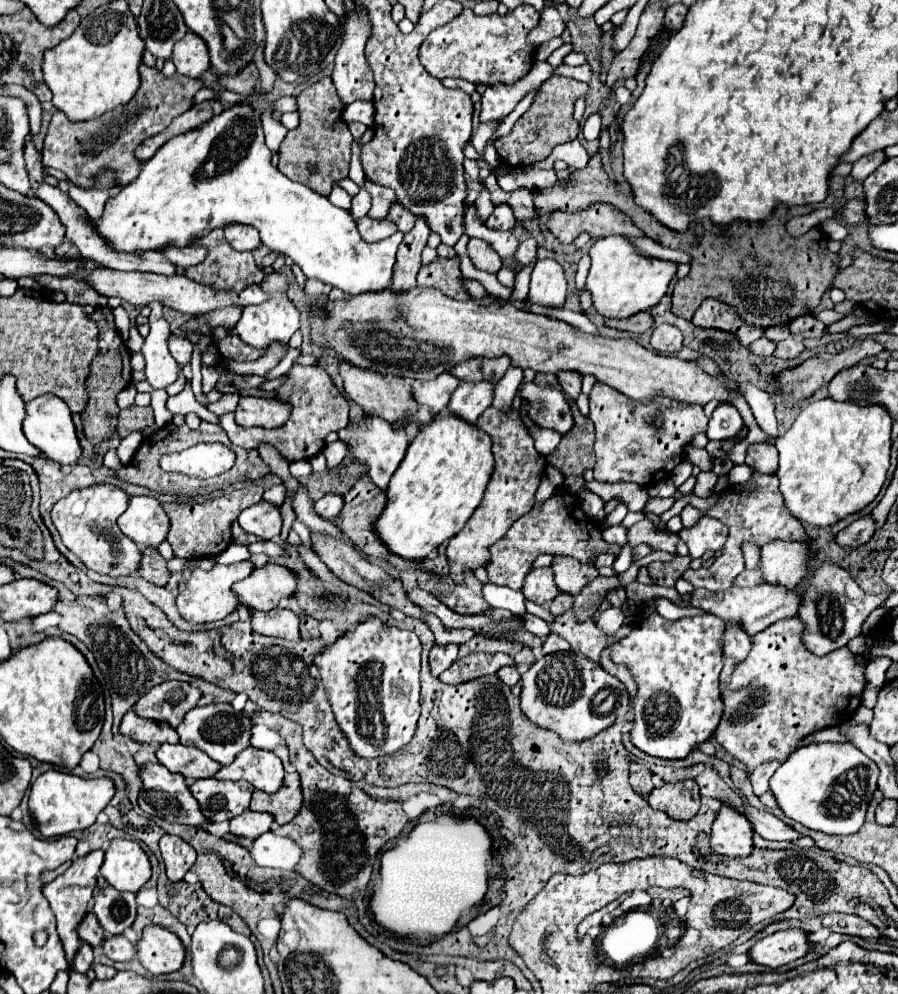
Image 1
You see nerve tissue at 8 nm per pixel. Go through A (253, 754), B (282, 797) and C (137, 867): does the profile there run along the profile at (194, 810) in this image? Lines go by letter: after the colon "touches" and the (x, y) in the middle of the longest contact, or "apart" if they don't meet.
A: apart
B: apart
C: apart

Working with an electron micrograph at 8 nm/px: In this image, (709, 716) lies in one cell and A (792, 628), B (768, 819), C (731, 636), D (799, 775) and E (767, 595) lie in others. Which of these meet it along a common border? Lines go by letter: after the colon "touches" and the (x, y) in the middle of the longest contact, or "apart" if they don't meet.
A: touches (721, 714)
B: apart
C: touches (722, 640)
D: apart
E: touches (718, 617)

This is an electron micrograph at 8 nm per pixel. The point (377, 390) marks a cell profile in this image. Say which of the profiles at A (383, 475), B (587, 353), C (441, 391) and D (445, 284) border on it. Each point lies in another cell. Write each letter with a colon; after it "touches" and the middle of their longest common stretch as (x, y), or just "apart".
A: touches (379, 417)
B: touches (371, 369)
C: touches (412, 395)
D: apart

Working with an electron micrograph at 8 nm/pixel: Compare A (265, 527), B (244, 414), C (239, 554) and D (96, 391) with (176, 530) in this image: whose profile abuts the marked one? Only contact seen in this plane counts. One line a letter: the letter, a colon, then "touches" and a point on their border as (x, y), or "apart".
A: touches (247, 507)
B: apart
C: touches (224, 549)
D: apart

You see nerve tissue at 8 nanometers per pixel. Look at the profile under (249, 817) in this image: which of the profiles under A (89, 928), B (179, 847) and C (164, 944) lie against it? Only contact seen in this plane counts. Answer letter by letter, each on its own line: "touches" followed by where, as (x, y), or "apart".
A: apart
B: apart
C: apart

